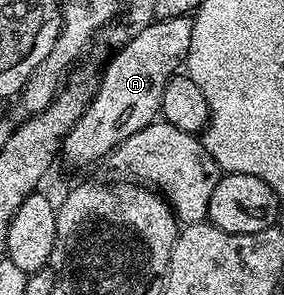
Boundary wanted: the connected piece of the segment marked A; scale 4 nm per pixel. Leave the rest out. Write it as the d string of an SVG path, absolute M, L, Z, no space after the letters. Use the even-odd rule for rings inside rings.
M189 16L155 20L130 37L131 40L111 59L104 73L102 72L93 99L66 135L61 150L63 161L65 159L72 167L84 167L100 159L105 160L128 137L157 120L161 112L164 87L185 64L188 49L191 47L192 25L193 20Z

